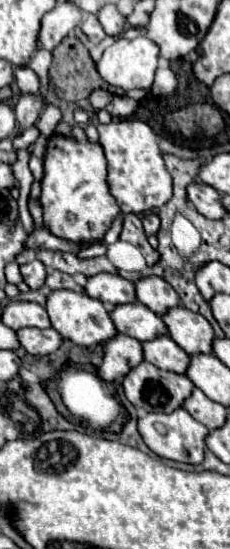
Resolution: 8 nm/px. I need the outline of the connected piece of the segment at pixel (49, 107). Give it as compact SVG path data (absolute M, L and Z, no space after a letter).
M47 103L36 123L36 127L40 131L40 134L51 135L56 125L60 122L61 117L61 111L53 104Z

